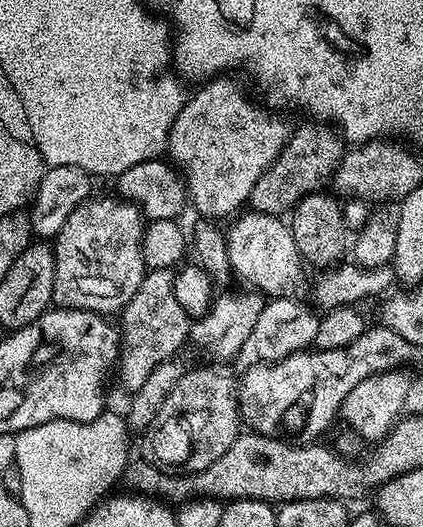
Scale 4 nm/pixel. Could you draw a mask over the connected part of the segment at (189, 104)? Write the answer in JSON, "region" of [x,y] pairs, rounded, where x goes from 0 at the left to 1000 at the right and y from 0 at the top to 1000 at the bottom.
{"region":[[[530,140],[475,161],[466,169],[470,173],[456,186],[452,180],[421,213],[397,260],[395,298],[430,332],[433,347],[442,355],[442,381],[452,397],[466,398],[463,406],[475,416],[522,417],[537,406],[556,408],[570,397],[565,391],[586,383],[591,364],[600,364],[600,349],[610,349],[638,311],[648,311],[648,304],[678,273],[686,252],[686,239],[657,218],[603,201],[586,188],[574,163],[548,148],[556,146]]]}

